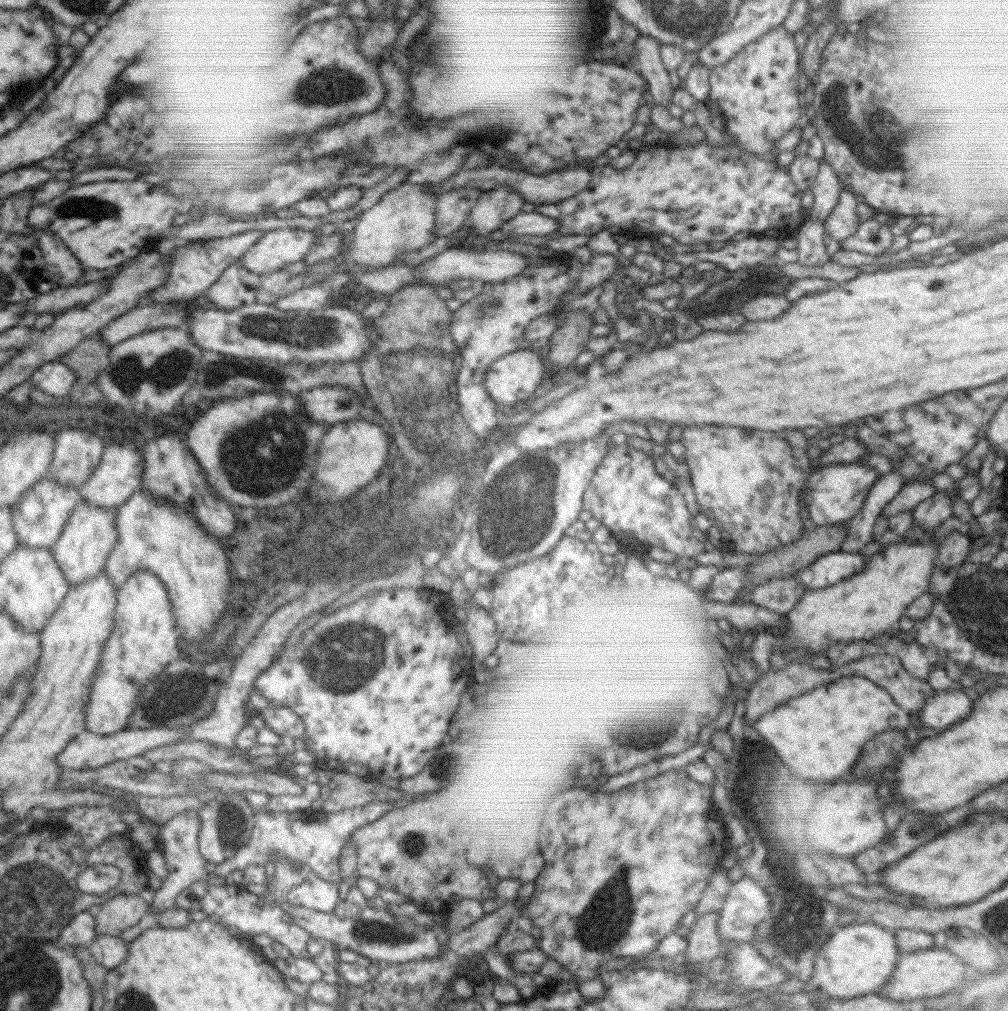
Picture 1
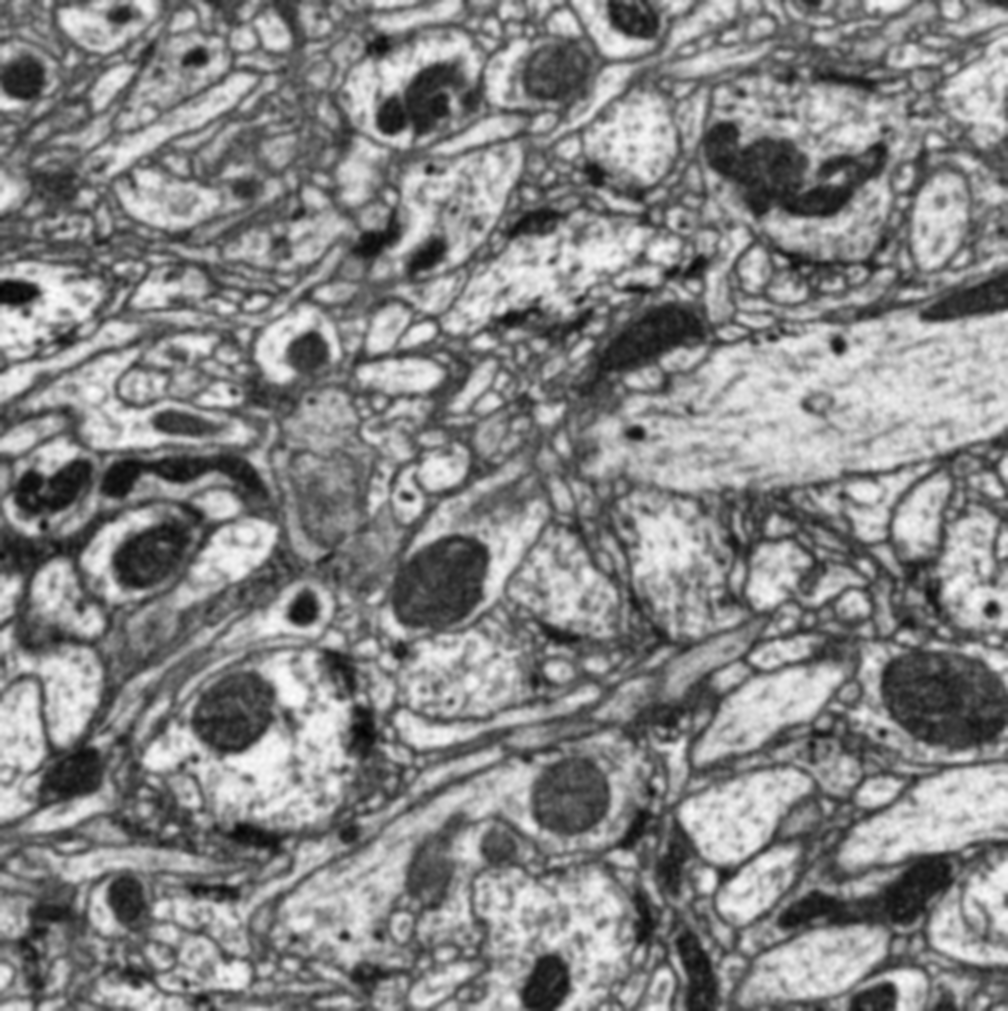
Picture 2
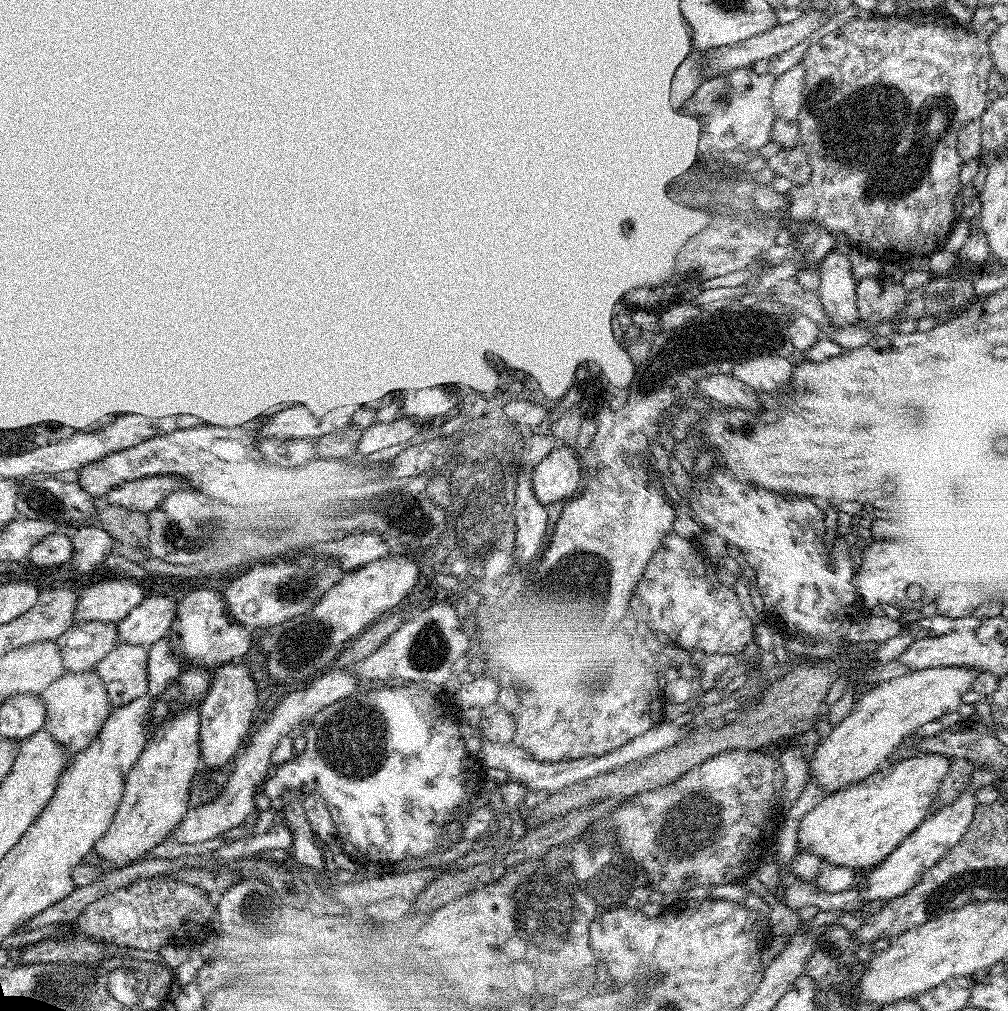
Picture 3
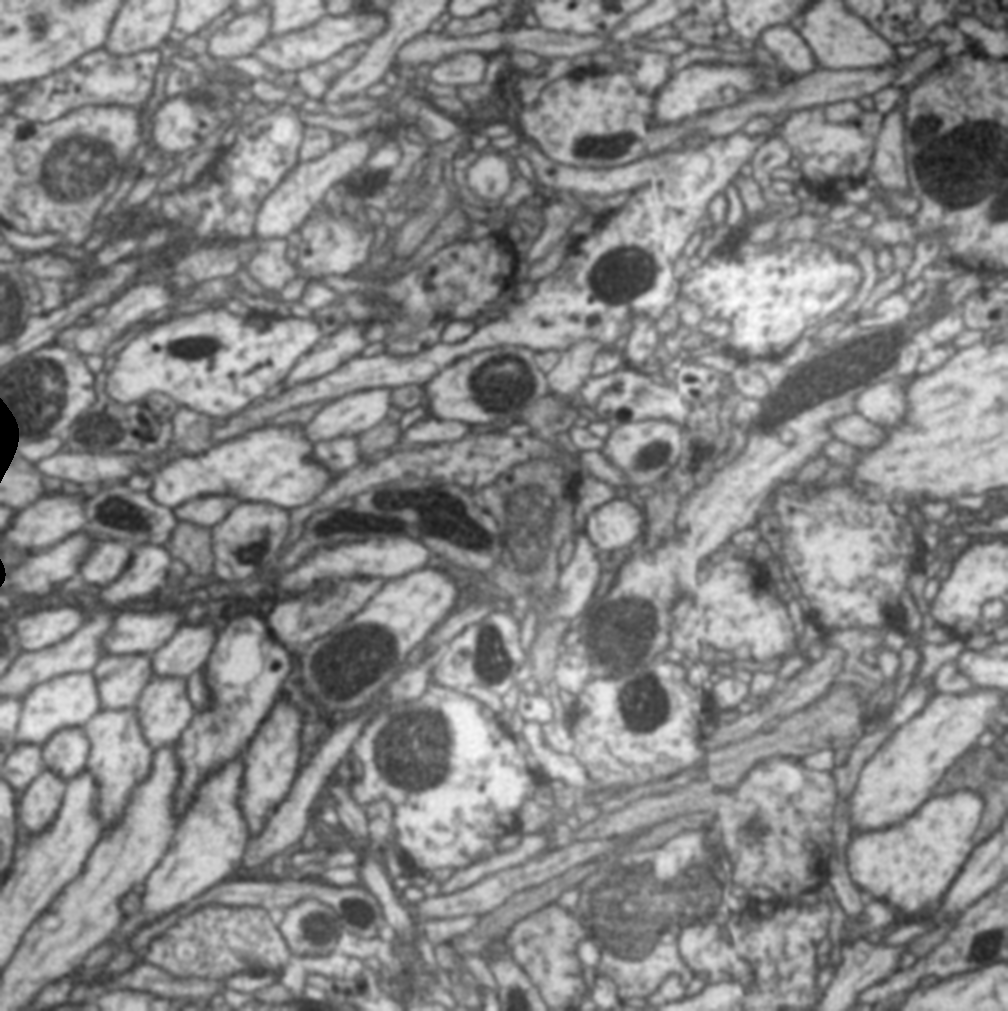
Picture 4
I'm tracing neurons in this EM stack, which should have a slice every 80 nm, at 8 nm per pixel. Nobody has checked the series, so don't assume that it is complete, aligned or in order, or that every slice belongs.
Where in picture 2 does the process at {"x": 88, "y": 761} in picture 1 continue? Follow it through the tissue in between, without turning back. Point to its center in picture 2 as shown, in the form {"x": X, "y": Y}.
{"x": 59, "y": 817}

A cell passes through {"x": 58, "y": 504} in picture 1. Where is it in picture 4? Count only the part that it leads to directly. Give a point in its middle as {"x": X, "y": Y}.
{"x": 121, "y": 679}

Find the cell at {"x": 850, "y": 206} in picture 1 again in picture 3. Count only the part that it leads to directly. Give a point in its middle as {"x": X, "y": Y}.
{"x": 839, "y": 298}

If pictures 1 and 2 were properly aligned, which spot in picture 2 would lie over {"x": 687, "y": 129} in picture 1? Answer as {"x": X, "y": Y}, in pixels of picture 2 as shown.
{"x": 560, "y": 194}

